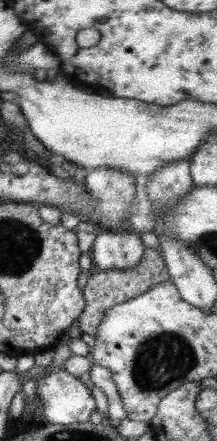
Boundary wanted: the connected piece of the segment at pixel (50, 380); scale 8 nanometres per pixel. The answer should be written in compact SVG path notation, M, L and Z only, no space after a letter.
M64 369L43 375L36 386L43 401L45 423L70 425L86 423L96 410L96 402L86 379L70 375Z

